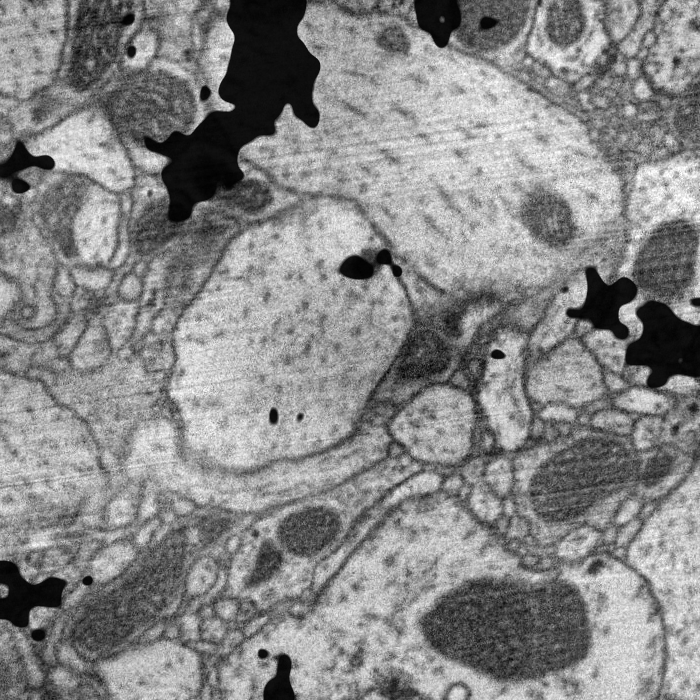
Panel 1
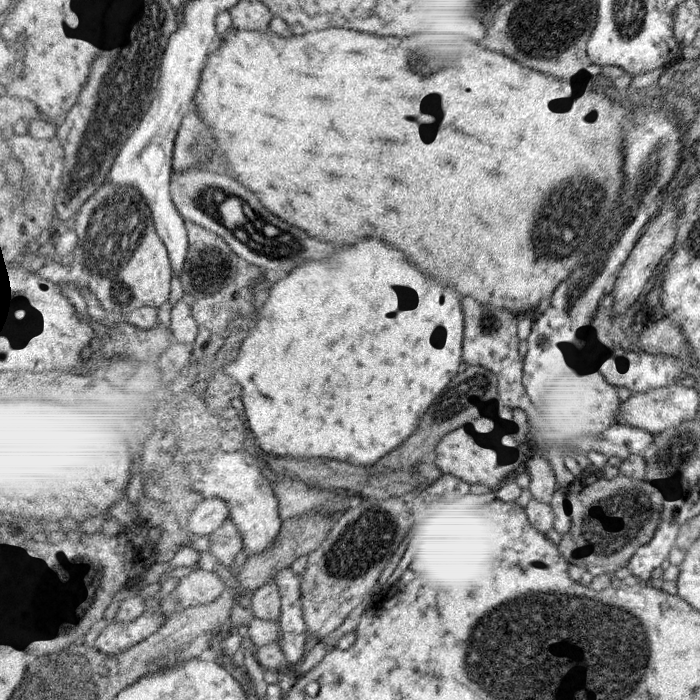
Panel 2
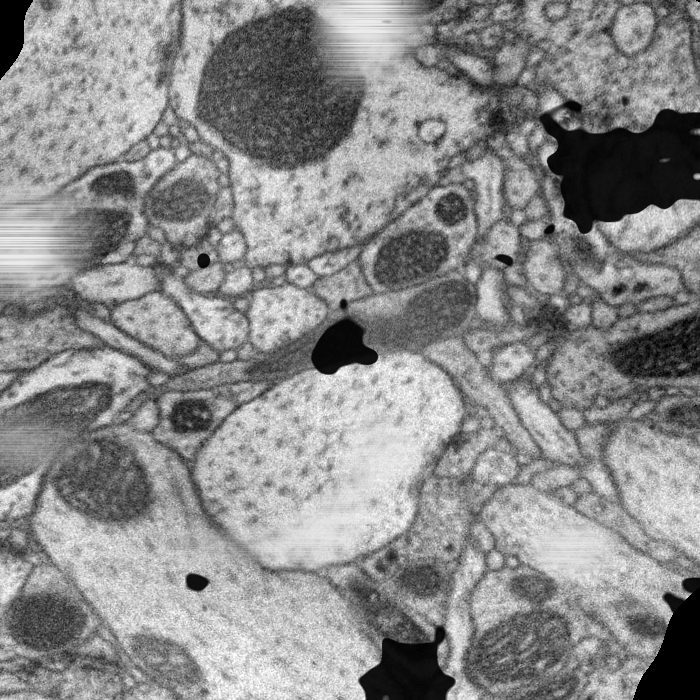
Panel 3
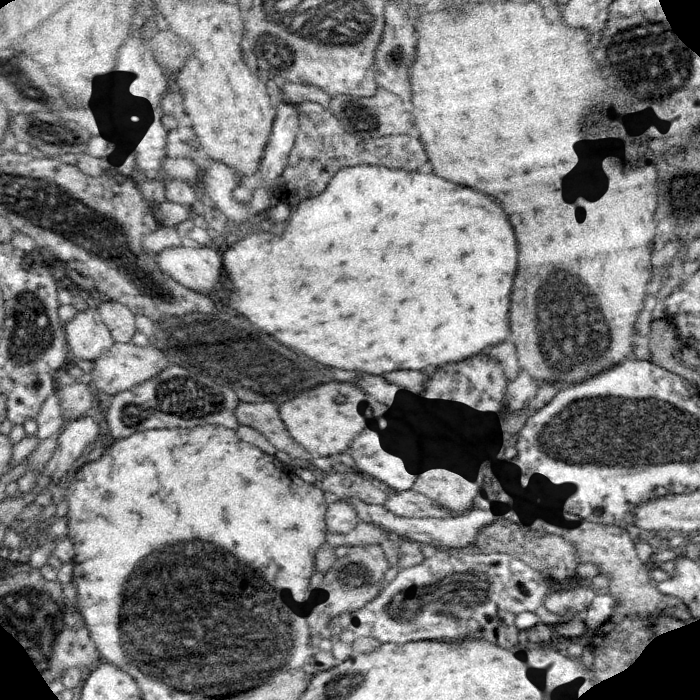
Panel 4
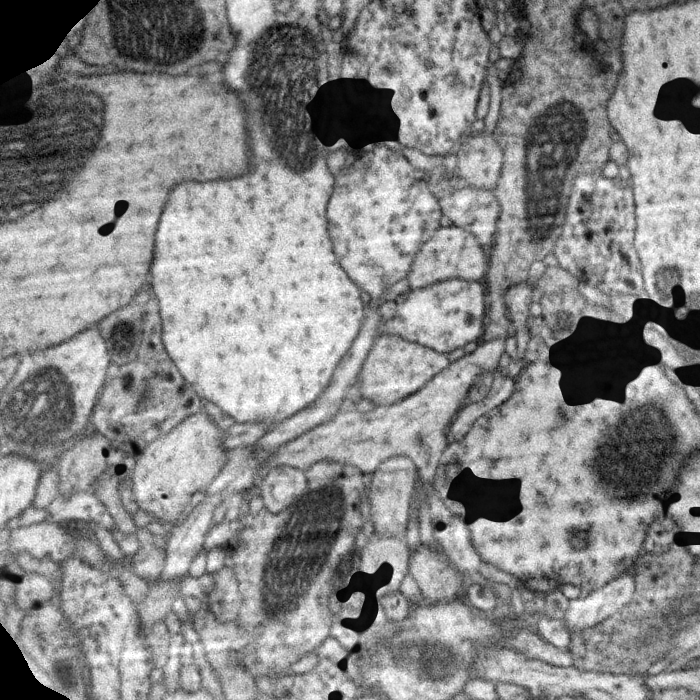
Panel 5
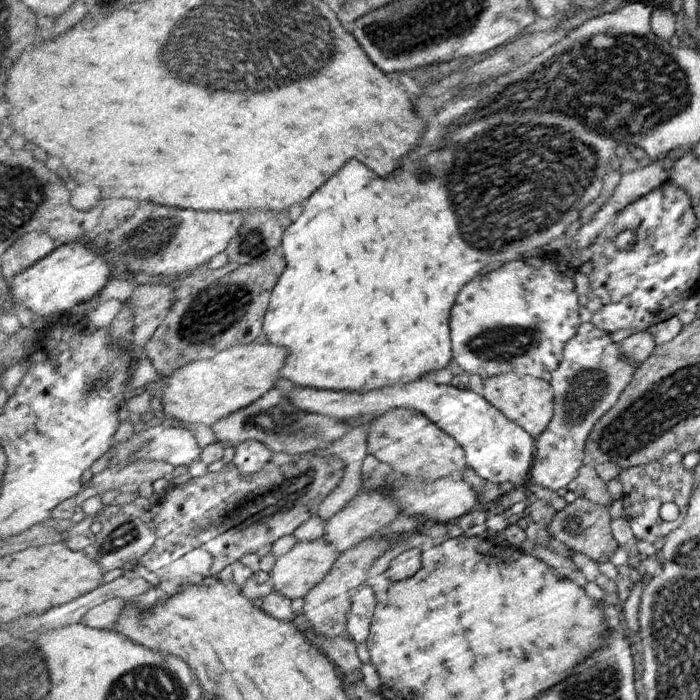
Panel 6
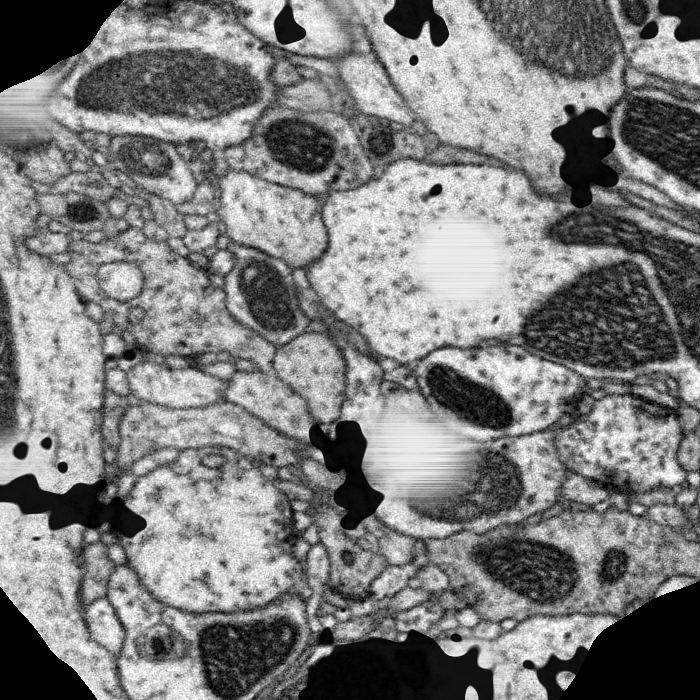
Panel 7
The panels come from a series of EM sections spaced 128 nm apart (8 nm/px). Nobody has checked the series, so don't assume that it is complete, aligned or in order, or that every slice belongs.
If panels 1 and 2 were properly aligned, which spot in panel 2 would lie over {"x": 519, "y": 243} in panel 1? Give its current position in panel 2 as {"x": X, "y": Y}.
{"x": 555, "y": 271}

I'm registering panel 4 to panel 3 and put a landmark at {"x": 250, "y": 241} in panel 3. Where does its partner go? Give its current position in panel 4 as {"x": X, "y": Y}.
{"x": 316, "y": 516}

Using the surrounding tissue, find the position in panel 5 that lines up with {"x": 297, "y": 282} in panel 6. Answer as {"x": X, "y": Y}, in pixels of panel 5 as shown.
{"x": 191, "y": 331}

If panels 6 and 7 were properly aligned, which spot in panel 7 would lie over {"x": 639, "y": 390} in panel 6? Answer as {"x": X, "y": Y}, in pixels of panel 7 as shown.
{"x": 511, "y": 529}

